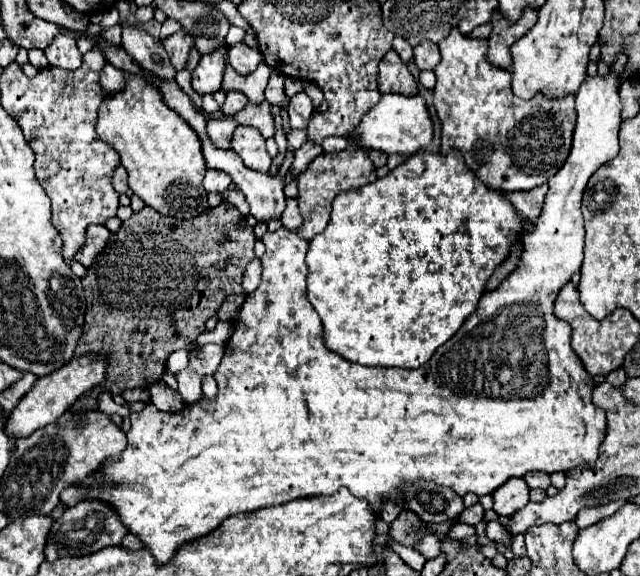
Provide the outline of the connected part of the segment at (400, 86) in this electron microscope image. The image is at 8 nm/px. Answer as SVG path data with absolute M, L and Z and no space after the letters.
M389 51L379 63L379 91L381 93L399 93L399 95L415 95L417 83L409 73L407 65L399 61L395 51Z

